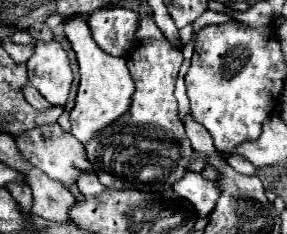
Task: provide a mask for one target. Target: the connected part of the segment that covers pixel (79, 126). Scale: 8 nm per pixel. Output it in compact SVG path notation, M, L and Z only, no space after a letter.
M71 16L67 20L63 32L65 32L65 38L69 40L75 56L77 56L79 74L81 74L81 82L79 82L79 90L77 90L77 98L75 98L75 108L69 114L71 134L85 144L87 140L91 140L91 136L95 136L95 132L99 132L99 128L105 128L107 124L117 120L123 112L127 112L127 108L131 104L133 80L131 80L125 58L107 56L105 52L101 52L101 48L93 40L87 20L83 16Z

